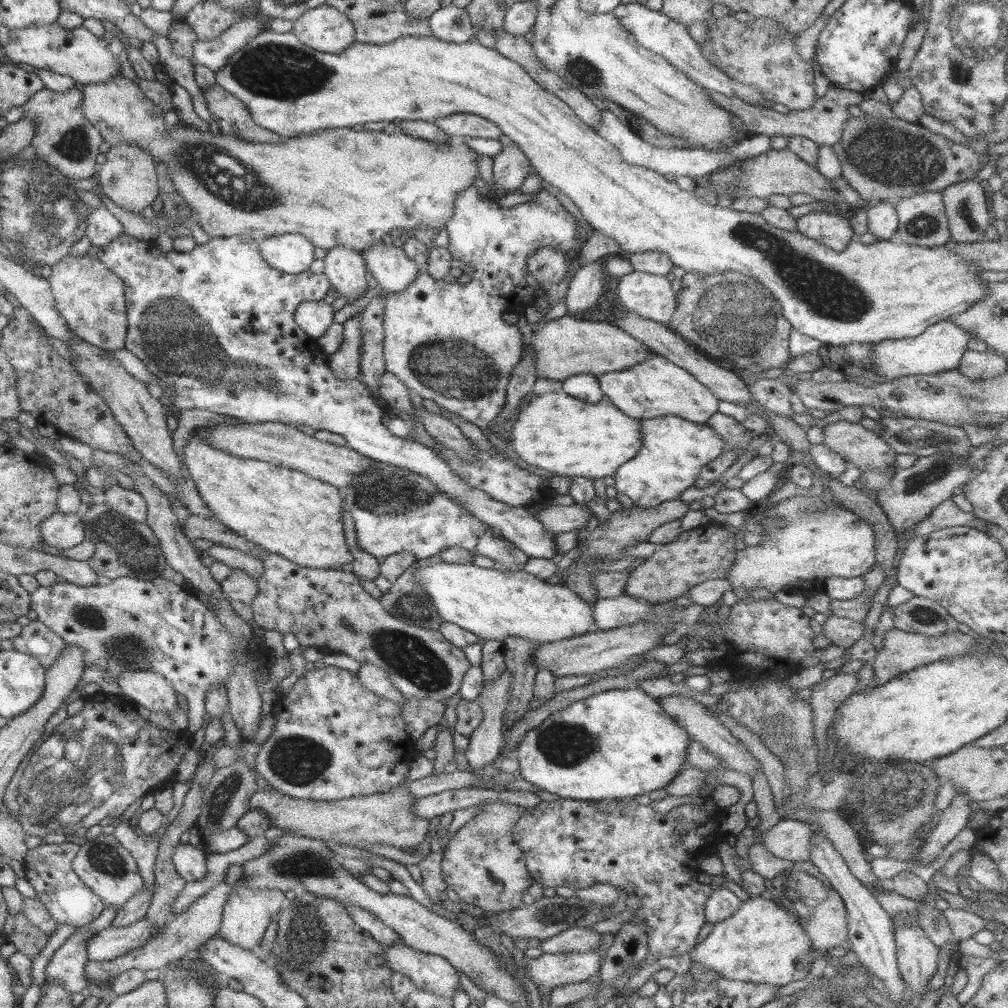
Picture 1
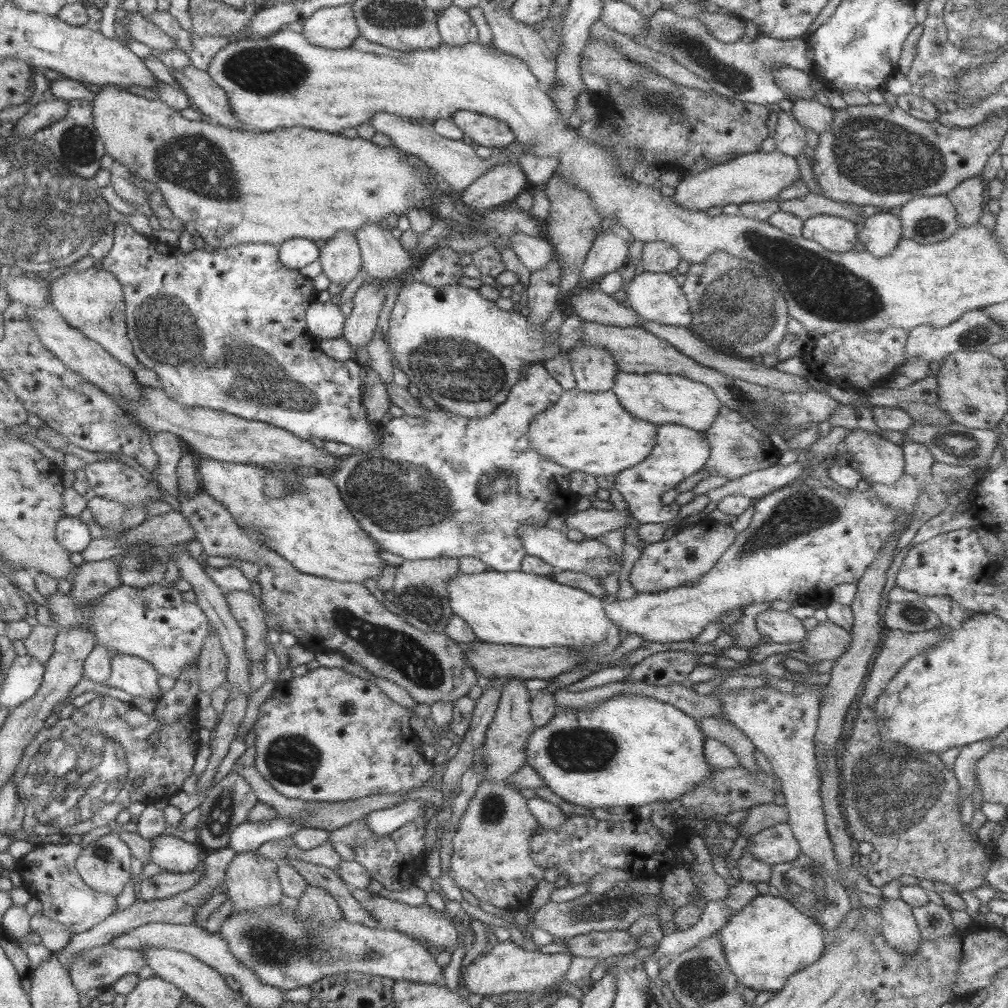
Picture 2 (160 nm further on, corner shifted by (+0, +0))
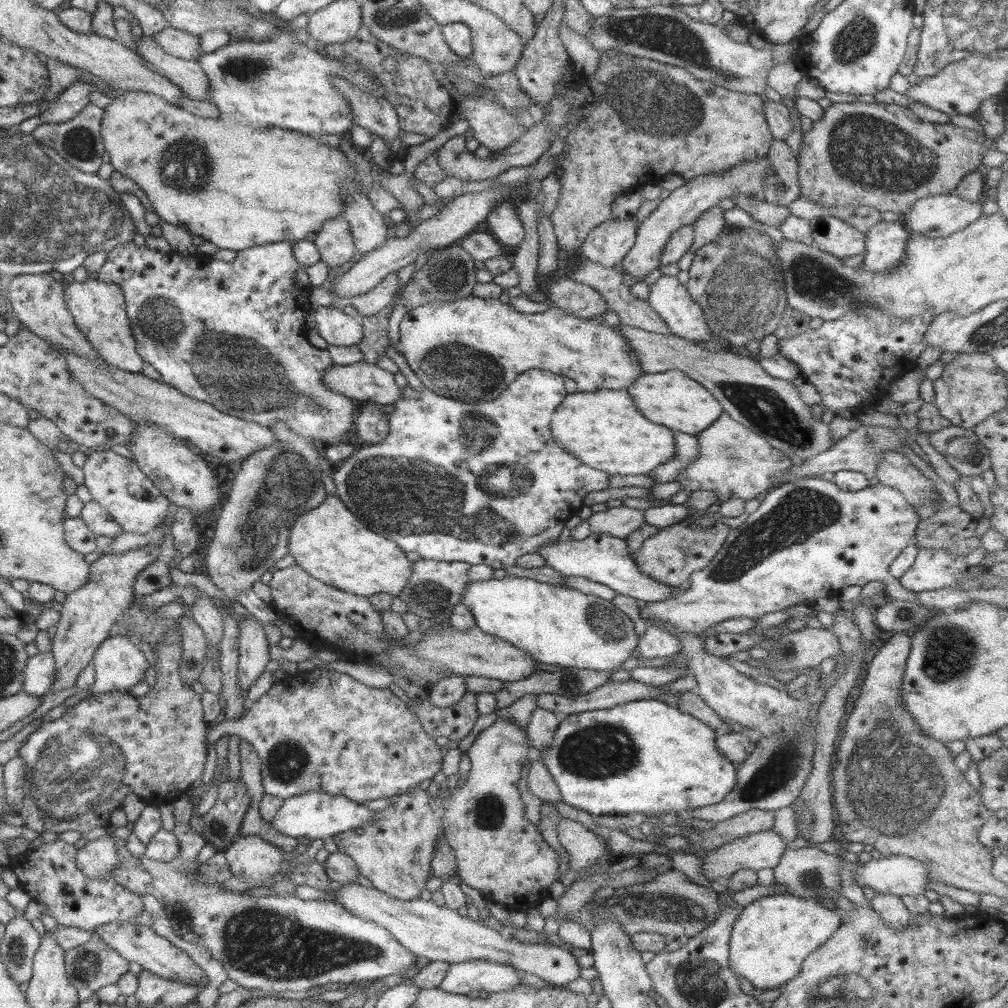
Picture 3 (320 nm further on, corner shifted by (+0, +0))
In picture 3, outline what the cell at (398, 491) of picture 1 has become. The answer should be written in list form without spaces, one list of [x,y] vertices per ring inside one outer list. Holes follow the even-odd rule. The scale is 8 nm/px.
[[[530,369],[519,374],[508,390],[500,394],[500,398],[492,402],[480,402],[480,404],[464,404],[446,396],[440,396],[425,390],[414,390],[412,387],[404,387],[402,396],[396,400],[394,412],[388,415],[388,436],[375,446],[363,444],[357,447],[356,452],[346,458],[341,464],[334,466],[330,475],[336,484],[339,499],[346,508],[354,514],[368,528],[384,538],[392,539],[404,554],[416,552],[423,559],[438,561],[460,561],[472,564],[485,564],[490,568],[498,569],[515,565],[516,559],[523,554],[538,553],[539,548],[547,542],[558,540],[567,521],[574,517],[583,506],[584,497],[593,490],[604,490],[609,486],[609,474],[602,470],[592,470],[590,466],[584,466],[578,462],[578,458],[570,452],[566,452],[558,442],[554,442],[550,434],[550,416],[556,410],[556,406],[564,401],[567,396],[564,379],[559,374],[549,370]]]

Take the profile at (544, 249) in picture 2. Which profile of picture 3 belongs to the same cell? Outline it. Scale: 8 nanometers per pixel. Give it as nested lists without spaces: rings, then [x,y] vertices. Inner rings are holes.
[[[500,200],[485,219],[497,241],[511,251],[515,251],[524,240],[525,230],[517,210],[507,201]]]

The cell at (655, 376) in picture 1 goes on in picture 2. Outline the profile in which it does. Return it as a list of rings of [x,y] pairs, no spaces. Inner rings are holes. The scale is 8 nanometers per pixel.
[[[620,371],[615,376],[614,387],[610,388],[612,394],[620,400],[620,405],[634,418],[642,418],[656,426],[660,424],[678,424],[691,430],[706,431],[710,429],[716,416],[721,410],[721,403],[714,395],[712,388],[686,378],[679,374],[662,374],[650,372],[636,374]]]

